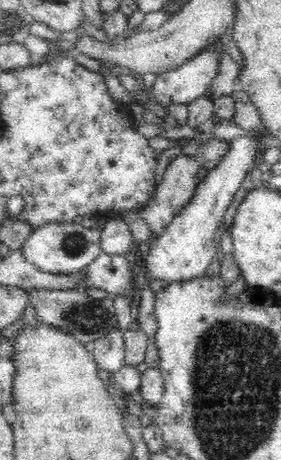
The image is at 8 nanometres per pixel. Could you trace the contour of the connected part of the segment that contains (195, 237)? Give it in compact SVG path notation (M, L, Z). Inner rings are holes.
M237 136L231 140L230 146L231 154L227 154L215 168L204 172L204 180L201 182L193 201L189 202L189 206L185 206L177 214L163 236L159 236L159 239L155 240L148 254L141 261L147 268L146 274L151 276L152 280L161 282L165 287L169 287L171 284L182 284L205 276L207 268L211 266L211 260L217 254L218 243L216 240L220 237L219 231L222 228L223 214L229 208L229 204L231 204L231 200L240 188L247 172L257 164L260 157L257 140L253 140L251 136Z

